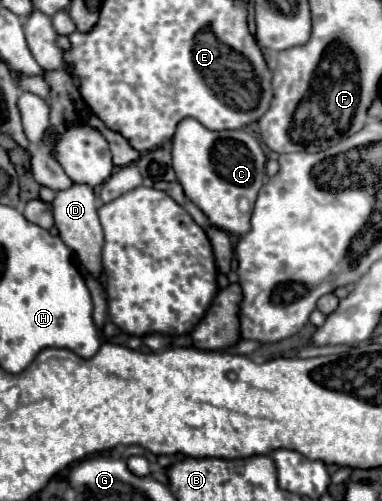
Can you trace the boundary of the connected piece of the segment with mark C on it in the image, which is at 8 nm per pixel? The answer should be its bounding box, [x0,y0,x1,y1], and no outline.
[172,118,266,236]

